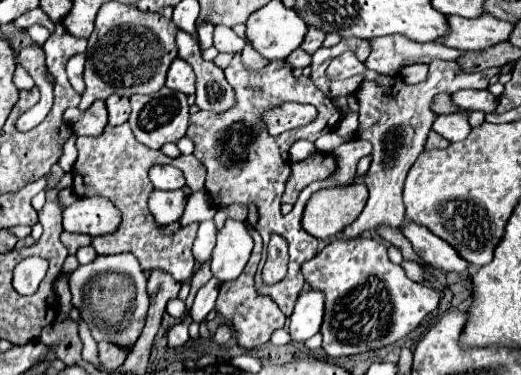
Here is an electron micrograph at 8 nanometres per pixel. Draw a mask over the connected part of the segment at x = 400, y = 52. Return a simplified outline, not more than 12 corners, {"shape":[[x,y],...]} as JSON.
{"shape":[[401,34],[369,42],[365,66],[397,76],[409,64],[461,56],[441,42],[419,44]]}

